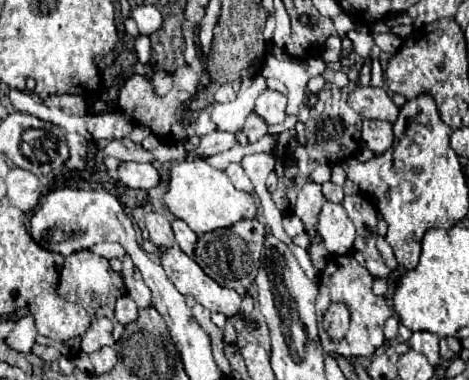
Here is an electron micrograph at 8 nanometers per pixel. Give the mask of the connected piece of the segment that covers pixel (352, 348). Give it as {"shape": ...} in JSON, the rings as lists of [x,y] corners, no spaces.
{"shape":[[[347,254],[347,256],[333,256],[327,262],[327,266],[321,270],[321,274],[319,274],[317,322],[321,324],[323,314],[325,314],[325,308],[329,308],[333,302],[345,304],[349,308],[349,312],[351,312],[349,330],[347,330],[343,342],[339,342],[339,354],[345,356],[345,358],[371,356],[385,342],[385,338],[383,338],[383,324],[385,324],[385,320],[389,316],[393,316],[393,310],[385,302],[385,298],[375,296],[371,292],[371,284],[373,284],[371,274],[359,262],[355,262],[355,258],[351,254]]]}

